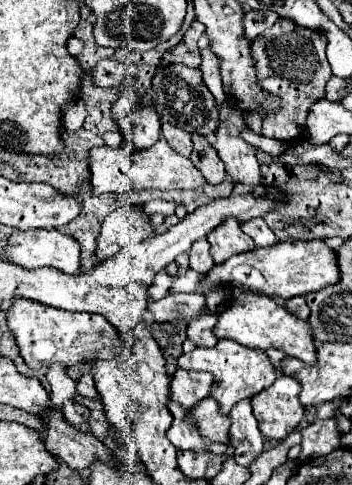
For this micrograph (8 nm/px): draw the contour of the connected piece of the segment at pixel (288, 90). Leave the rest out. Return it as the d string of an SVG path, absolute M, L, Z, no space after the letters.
M280 18L266 34L254 38L252 52L256 62L264 62L264 90L282 98L278 118L266 118L262 136L276 140L296 140L304 134L304 122L310 106L324 98L326 82L332 70L326 60L326 38L318 30L298 30L290 18Z

